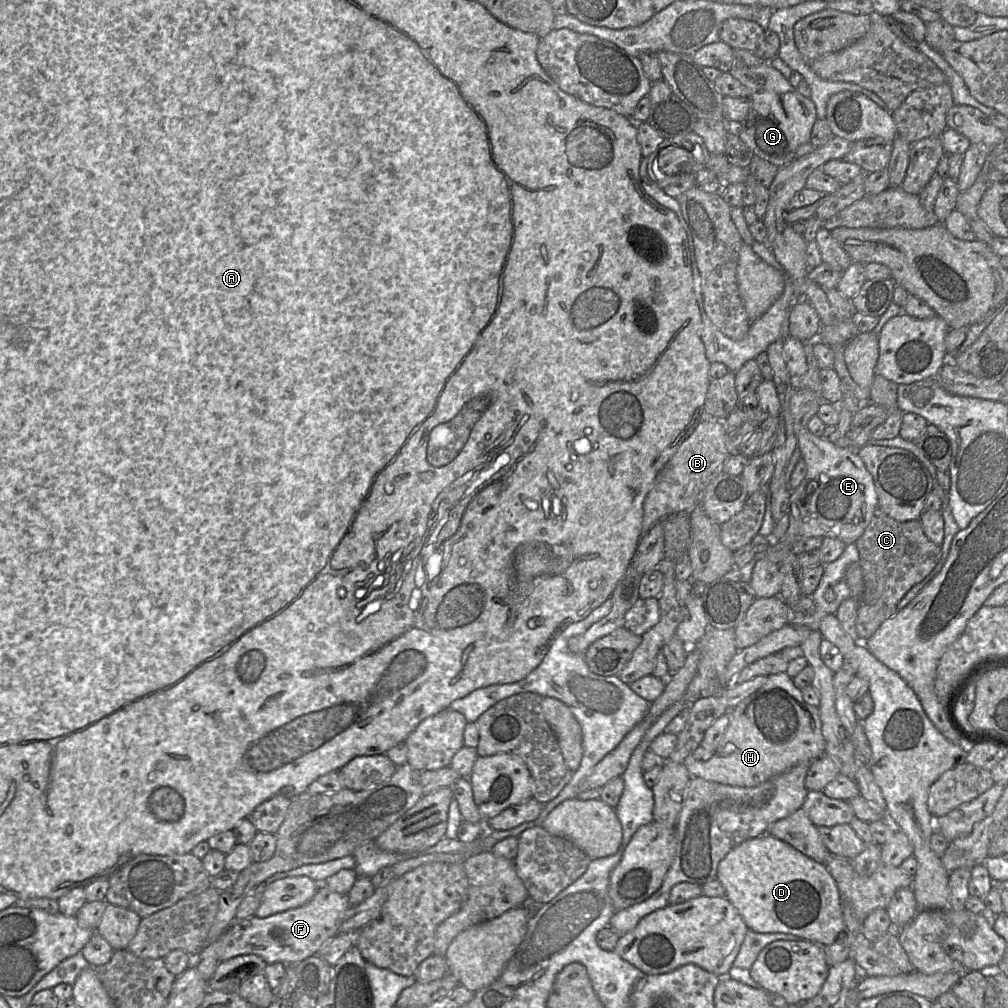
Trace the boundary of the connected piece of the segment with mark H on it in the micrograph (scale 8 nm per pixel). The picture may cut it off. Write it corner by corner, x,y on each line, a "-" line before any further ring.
785,672
769,675
763,686
728,713
729,725
712,757
705,762
697,761
689,755
685,758
683,764
691,777
735,787
755,787
801,763
812,762
825,754
819,709
804,701
801,689
793,684
792,678

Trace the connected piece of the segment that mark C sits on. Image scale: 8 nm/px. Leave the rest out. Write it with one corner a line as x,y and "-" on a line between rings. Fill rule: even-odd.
879,507
854,544
859,552
864,578
864,593
857,608
856,631
860,640
866,640
898,611
897,606
903,596
934,569
940,559
941,546
928,539
920,520
900,522

